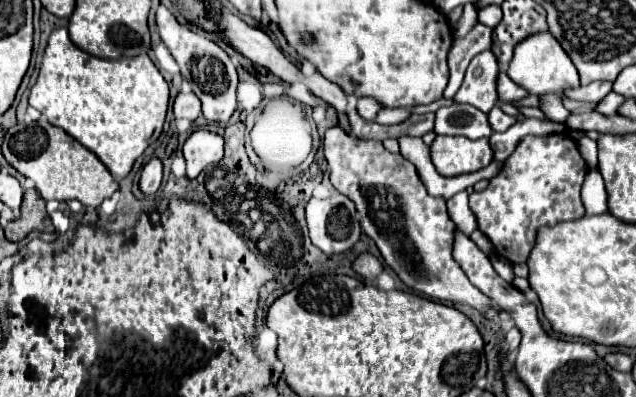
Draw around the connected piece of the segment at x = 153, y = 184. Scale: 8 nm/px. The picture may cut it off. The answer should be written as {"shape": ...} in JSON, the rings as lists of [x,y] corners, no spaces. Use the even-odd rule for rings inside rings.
{"shape":[[[151,158],[141,172],[139,186],[145,194],[155,194],[157,188],[161,186],[161,178],[163,178],[163,164],[159,158]]]}

